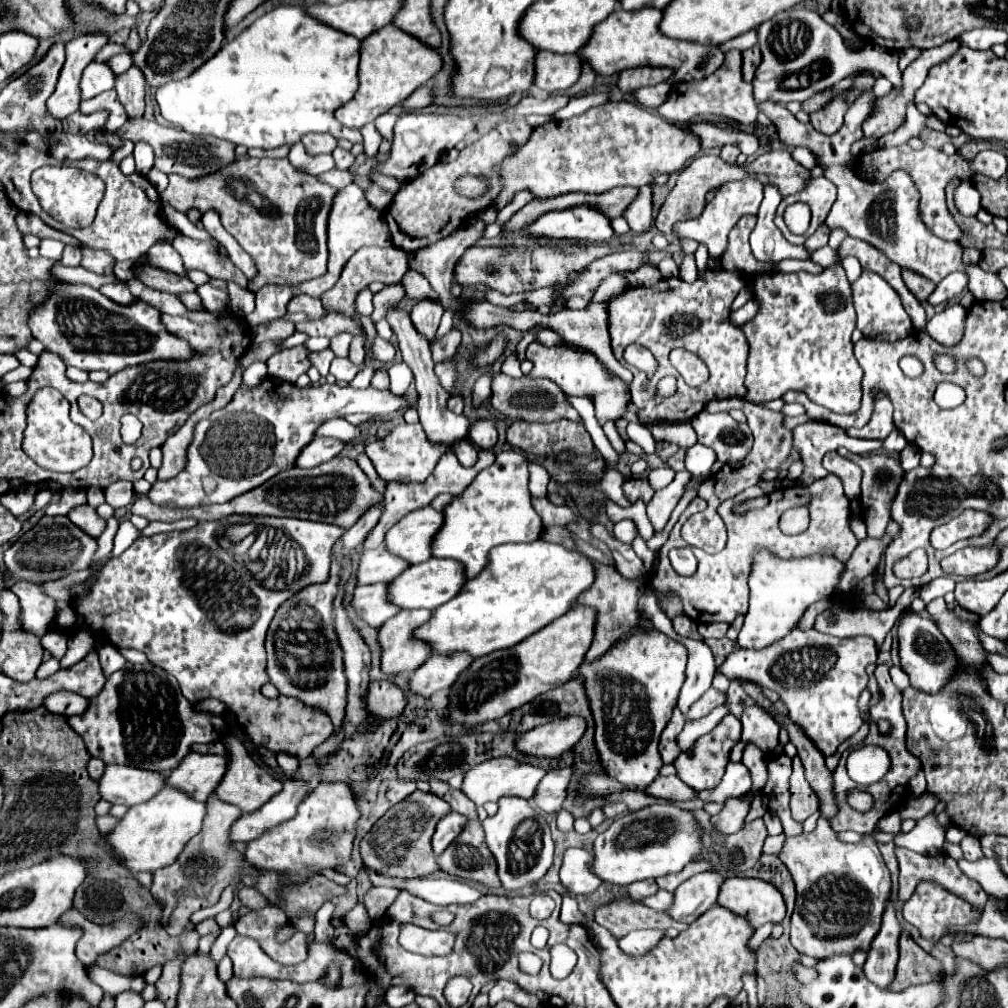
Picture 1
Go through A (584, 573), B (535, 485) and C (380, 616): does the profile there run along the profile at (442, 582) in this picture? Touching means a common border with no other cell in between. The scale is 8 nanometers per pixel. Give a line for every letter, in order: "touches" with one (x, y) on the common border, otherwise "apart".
A: touches (451, 598)
B: apart
C: touches (391, 600)

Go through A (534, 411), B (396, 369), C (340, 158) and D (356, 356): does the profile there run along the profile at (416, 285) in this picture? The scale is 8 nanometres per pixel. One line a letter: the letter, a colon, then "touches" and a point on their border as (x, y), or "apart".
A: apart
B: apart
C: apart
D: apart

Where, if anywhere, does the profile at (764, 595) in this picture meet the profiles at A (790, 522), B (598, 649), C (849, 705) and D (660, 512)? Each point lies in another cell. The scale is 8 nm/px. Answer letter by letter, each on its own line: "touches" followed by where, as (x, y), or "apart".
A: apart
B: apart
C: touches (768, 645)
D: apart

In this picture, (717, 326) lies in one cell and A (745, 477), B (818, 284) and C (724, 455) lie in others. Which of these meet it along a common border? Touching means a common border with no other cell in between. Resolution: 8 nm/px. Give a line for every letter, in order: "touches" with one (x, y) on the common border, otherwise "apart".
A: touches (722, 398)
B: touches (747, 360)
C: touches (696, 414)

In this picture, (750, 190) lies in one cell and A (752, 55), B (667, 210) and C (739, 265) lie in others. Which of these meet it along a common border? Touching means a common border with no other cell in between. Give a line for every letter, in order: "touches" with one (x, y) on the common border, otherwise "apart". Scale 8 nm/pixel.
A: apart
B: touches (688, 219)
C: touches (731, 230)

